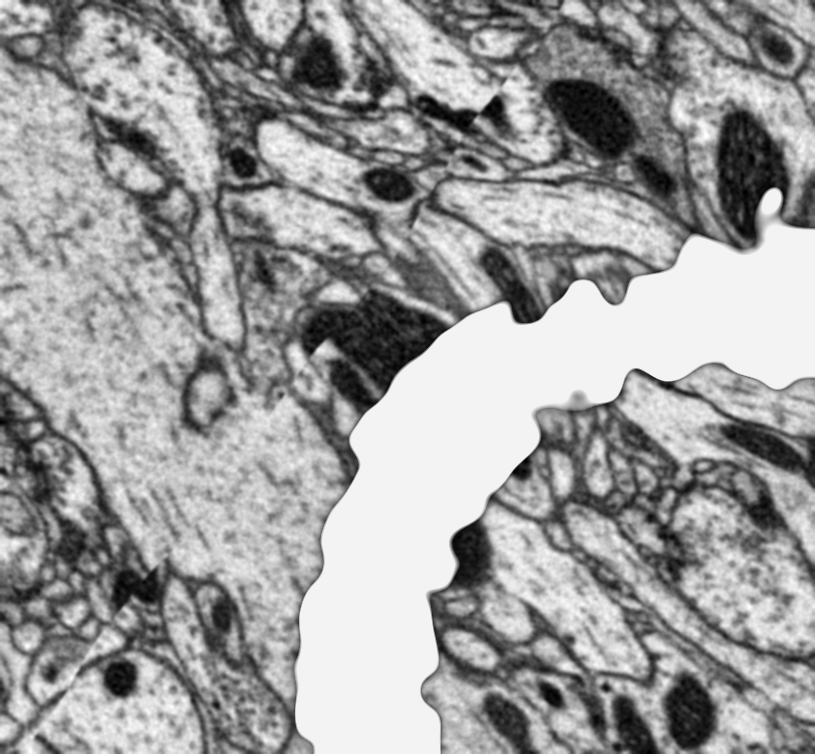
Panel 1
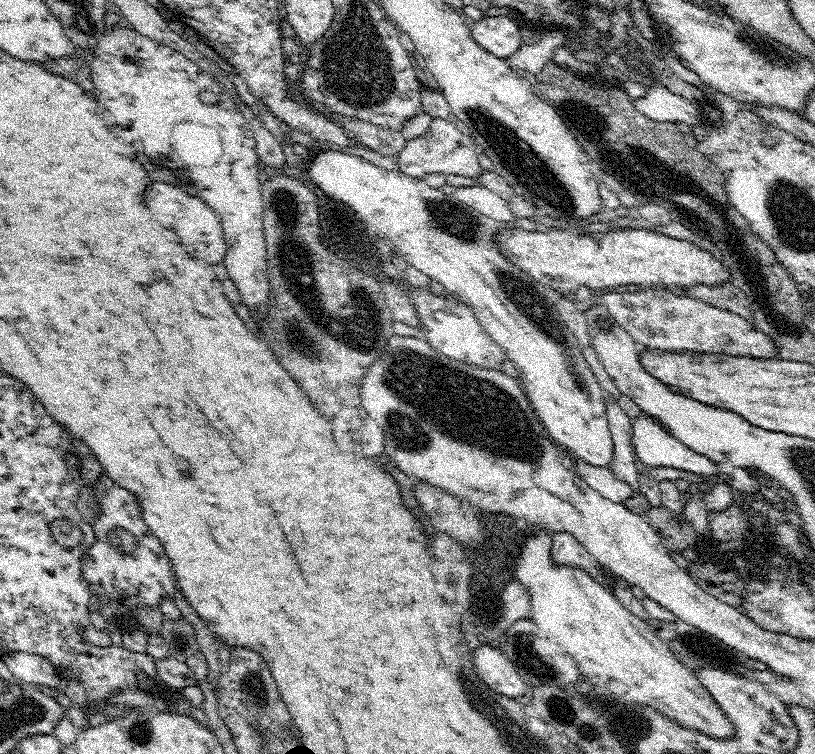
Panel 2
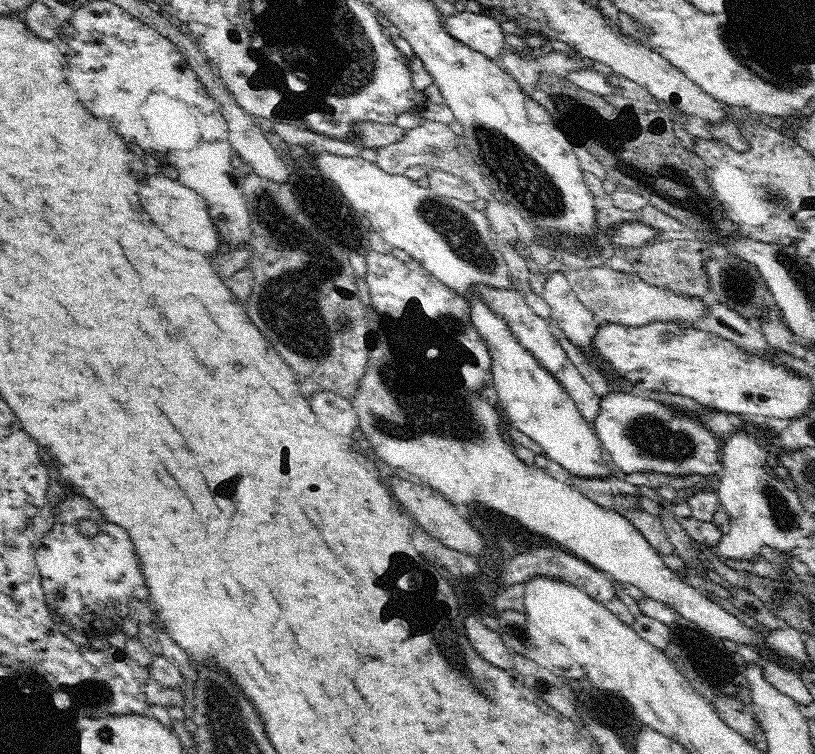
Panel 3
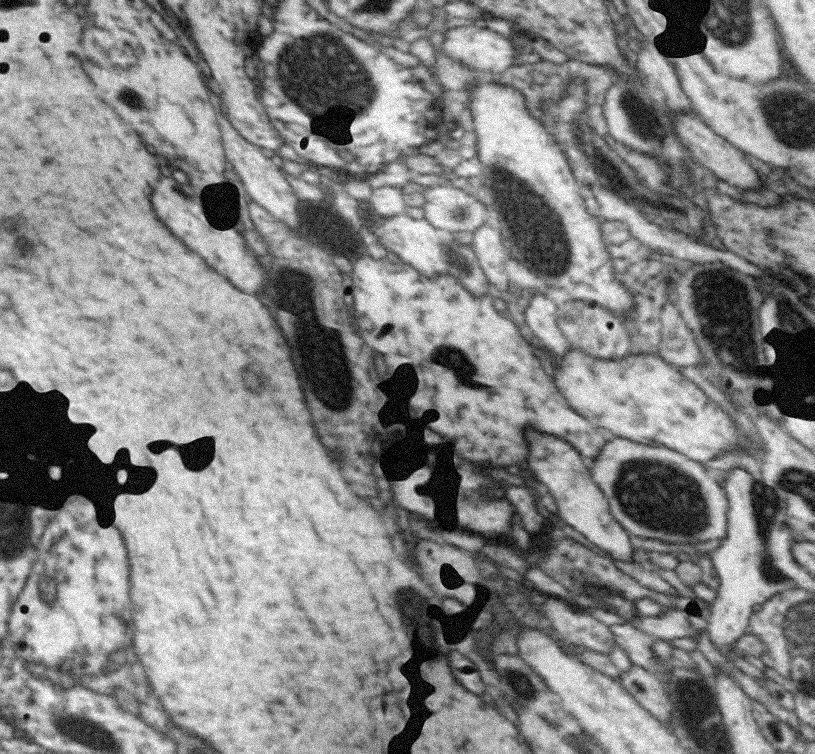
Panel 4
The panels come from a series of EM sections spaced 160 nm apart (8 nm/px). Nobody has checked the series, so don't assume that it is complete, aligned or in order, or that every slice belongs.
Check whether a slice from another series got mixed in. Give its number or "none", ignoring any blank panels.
none

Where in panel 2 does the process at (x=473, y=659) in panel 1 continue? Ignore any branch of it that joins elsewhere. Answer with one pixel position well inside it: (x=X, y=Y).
(x=493, y=665)

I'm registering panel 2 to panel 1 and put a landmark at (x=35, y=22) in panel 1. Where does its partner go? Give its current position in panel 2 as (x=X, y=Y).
(x=81, y=70)

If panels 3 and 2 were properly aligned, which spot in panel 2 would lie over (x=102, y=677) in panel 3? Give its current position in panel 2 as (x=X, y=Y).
(x=111, y=675)

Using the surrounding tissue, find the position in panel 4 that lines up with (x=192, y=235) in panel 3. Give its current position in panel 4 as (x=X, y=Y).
(x=211, y=248)

